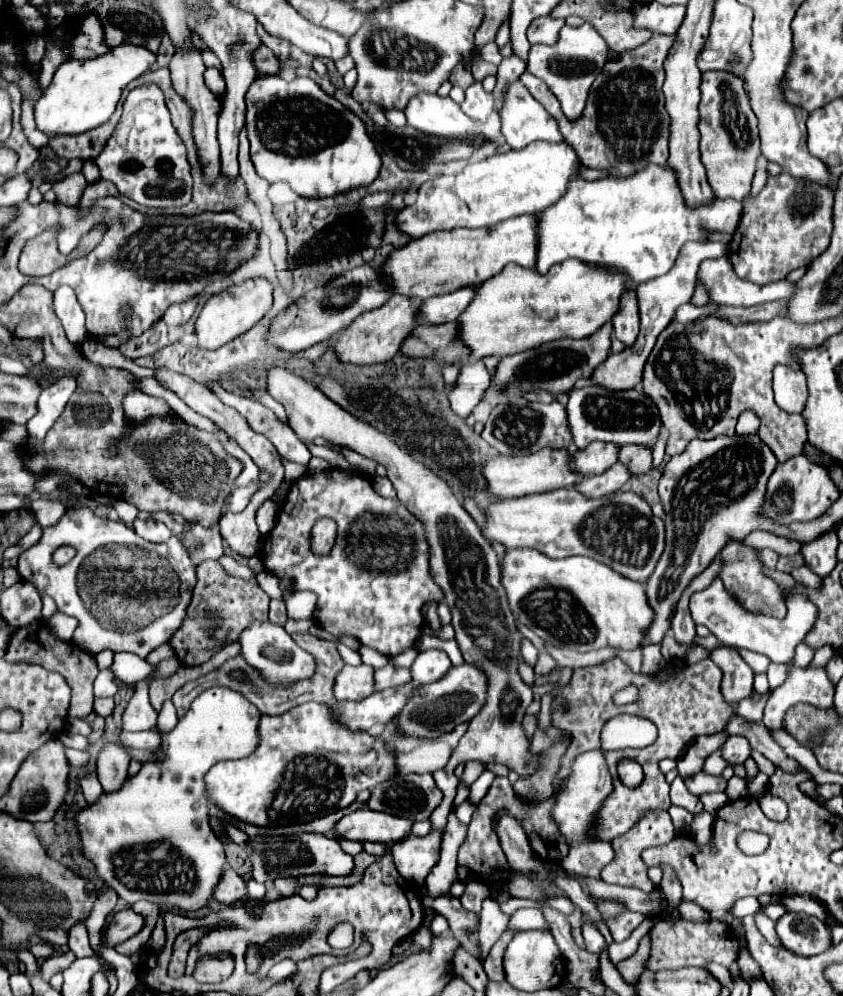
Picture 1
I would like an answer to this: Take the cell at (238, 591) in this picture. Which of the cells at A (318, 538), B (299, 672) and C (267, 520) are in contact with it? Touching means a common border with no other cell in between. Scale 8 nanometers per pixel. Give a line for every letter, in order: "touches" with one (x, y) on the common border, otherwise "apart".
A: apart
B: touches (248, 625)
C: apart

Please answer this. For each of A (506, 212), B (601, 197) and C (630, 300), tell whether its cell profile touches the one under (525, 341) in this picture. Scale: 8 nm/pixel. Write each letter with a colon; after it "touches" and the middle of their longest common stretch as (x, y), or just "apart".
A: apart
B: touches (585, 263)
C: touches (618, 304)

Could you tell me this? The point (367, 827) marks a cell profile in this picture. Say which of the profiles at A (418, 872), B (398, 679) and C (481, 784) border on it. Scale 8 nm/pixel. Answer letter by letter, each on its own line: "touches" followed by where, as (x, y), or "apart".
A: touches (400, 840)
B: apart
C: apart

